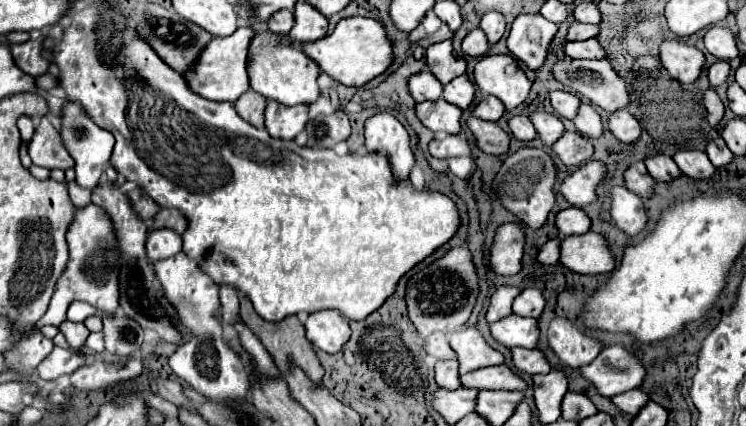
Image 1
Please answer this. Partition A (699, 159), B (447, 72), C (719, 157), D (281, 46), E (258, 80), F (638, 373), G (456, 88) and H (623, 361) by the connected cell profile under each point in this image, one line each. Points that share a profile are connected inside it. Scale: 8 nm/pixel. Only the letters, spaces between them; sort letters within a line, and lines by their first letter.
A
B
C
D E
F H
G

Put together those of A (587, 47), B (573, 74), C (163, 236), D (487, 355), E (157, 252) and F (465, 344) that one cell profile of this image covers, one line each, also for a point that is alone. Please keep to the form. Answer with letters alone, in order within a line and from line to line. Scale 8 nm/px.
A
B
C E
D F

